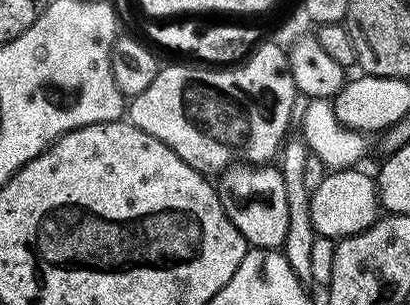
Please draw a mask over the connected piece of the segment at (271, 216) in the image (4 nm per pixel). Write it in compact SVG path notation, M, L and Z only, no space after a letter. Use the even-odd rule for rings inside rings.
M238 162L220 173L221 184L216 185L227 218L243 234L246 245L254 248L280 249L287 238L289 207L287 186L283 182L280 167Z

